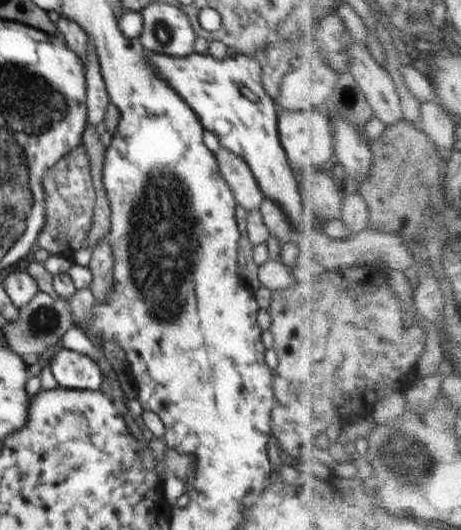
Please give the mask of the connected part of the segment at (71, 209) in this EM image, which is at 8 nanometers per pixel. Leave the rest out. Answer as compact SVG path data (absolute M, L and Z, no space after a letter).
M82 144L69 151L56 163L56 167L64 170L64 177L57 177L54 171L46 173L43 187L46 193L47 222L39 233L37 244L50 255L67 255L68 252L85 247L85 239L92 227L96 194L89 157Z

